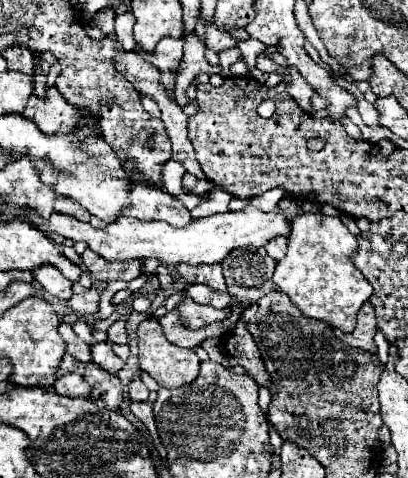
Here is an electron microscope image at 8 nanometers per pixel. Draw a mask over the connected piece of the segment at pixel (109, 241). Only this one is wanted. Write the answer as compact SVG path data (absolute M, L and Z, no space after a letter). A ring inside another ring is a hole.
M245 206L239 212L225 212L225 214L213 214L209 218L199 218L193 220L187 226L171 226L167 222L143 222L137 218L117 218L113 224L109 224L103 230L93 228L91 224L79 222L71 216L65 214L51 214L51 218L39 218L37 214L29 212L31 222L43 230L43 232L55 232L63 238L71 240L81 240L85 242L95 254L107 258L107 260L129 260L129 258L157 258L163 264L217 264L221 262L231 250L237 248L247 248L247 246L267 246L269 240L277 236L289 236L291 234L291 222L287 216L279 210L273 208L271 212L263 212L255 206Z

